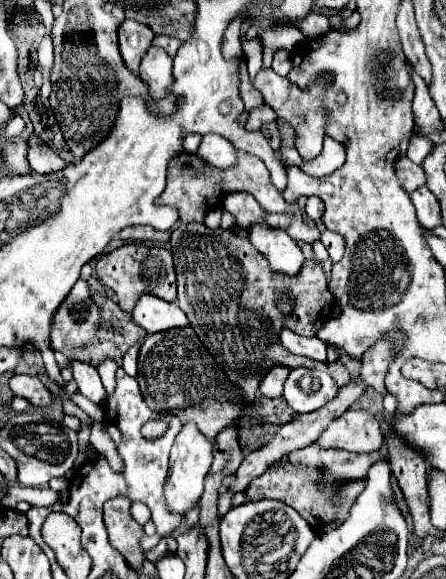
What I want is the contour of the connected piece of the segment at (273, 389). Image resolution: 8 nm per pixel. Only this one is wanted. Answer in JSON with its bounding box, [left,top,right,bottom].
[259,366,291,398]

